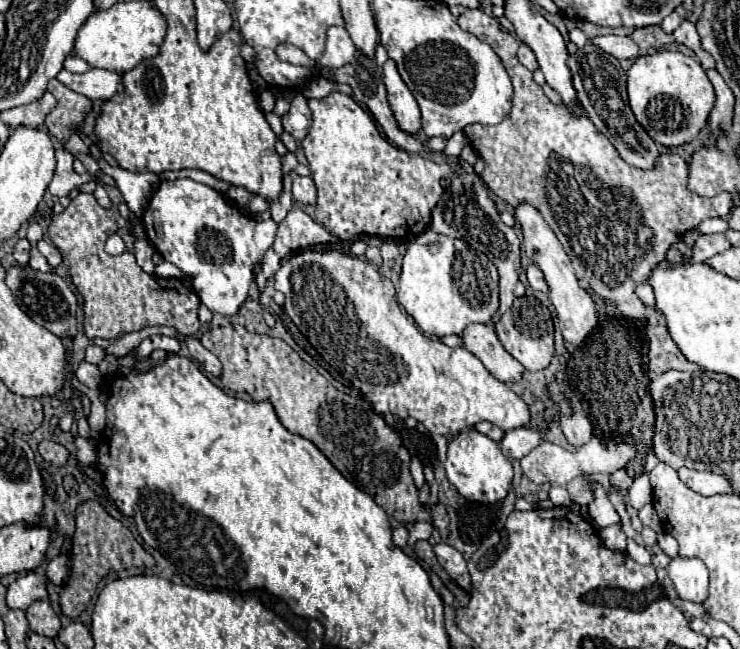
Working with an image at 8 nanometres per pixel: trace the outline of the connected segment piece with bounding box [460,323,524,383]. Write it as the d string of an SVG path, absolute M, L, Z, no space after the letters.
M472 323L464 329L460 335L464 341L464 349L470 351L474 357L482 361L482 365L496 377L498 381L518 381L524 373L524 367L506 353L502 347L494 327L482 325L482 323Z

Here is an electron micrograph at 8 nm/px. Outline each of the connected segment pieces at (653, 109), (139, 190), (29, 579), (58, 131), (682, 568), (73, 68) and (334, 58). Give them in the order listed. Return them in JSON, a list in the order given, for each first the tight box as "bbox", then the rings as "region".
[{"bbox":[628,51,714,147],"region":[[[656,51],[654,55],[638,57],[628,69],[628,101],[636,115],[636,121],[656,143],[666,147],[678,147],[690,143],[708,121],[708,115],[714,105],[714,89],[696,59],[686,57],[680,51]]]},{"bbox":[90,145,160,239],"region":[[[90,145],[90,157],[98,161],[100,169],[102,169],[106,175],[114,177],[116,187],[118,187],[120,193],[122,193],[122,199],[126,201],[128,209],[132,211],[132,217],[128,219],[126,229],[130,231],[130,235],[132,235],[134,239],[144,239],[144,237],[146,237],[146,231],[144,231],[144,227],[138,223],[138,219],[144,215],[146,203],[150,203],[150,195],[154,193],[154,185],[158,185],[160,177],[158,177],[156,173],[150,173],[150,171],[146,171],[146,173],[132,173],[132,171],[126,171],[126,169],[120,169],[120,167],[114,169],[114,167],[110,167],[110,165],[104,161],[104,157],[102,157],[102,153],[98,151],[96,145]]]},{"bbox":[6,571,48,609],"region":[[[32,571],[26,575],[18,575],[18,579],[8,585],[6,603],[12,609],[28,609],[28,605],[38,599],[48,599],[46,577],[42,573]]]},{"bbox":[46,83,92,143],"region":[[[50,83],[48,91],[56,97],[58,105],[48,113],[46,117],[46,127],[48,131],[58,137],[60,143],[66,141],[70,135],[70,125],[80,125],[80,121],[86,115],[86,109],[90,109],[92,101],[86,99],[84,95],[78,95],[64,87],[62,83]]]},{"bbox":[668,557,708,603],"region":[[[674,557],[668,565],[668,575],[680,599],[692,603],[704,603],[708,599],[708,571],[700,559]]]},{"bbox":[64,55,90,73],"region":[[[68,55],[64,61],[64,69],[70,73],[86,73],[90,69],[90,65],[84,59],[78,59],[76,55]]]},{"bbox":[318,27,356,69],"region":[[[330,27],[326,33],[326,51],[318,61],[320,67],[338,69],[346,63],[352,63],[356,55],[356,47],[344,27]]]}]

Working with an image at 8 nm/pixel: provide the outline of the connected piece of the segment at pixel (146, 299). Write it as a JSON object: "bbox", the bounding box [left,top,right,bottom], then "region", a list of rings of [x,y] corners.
{"bbox":[48,193,200,339],"region":[[[78,193],[60,215],[52,215],[52,225],[48,229],[52,243],[62,253],[68,253],[70,279],[84,299],[84,335],[88,339],[114,339],[114,335],[140,331],[152,325],[176,327],[184,335],[196,333],[200,329],[198,295],[180,279],[146,275],[130,251],[116,257],[108,255],[104,243],[112,233],[116,233],[114,213],[100,207],[92,193]]]}

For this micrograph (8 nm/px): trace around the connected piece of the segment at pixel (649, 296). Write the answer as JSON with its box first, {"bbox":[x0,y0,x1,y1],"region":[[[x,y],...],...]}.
{"bbox":[636,283,654,305],"region":[[[648,283],[638,285],[638,287],[636,287],[636,295],[638,295],[638,299],[640,299],[644,305],[654,305],[654,293],[652,293],[652,287],[650,287]]]}

